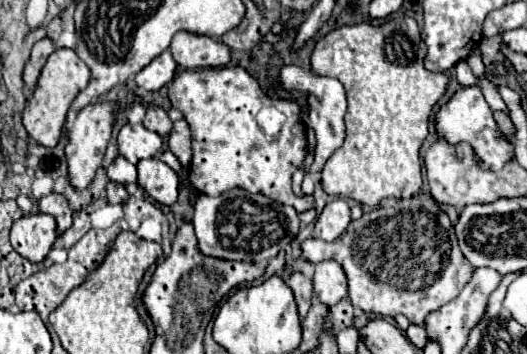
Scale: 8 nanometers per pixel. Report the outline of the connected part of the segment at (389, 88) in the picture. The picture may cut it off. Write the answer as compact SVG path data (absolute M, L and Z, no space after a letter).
M405 17L389 19L379 27L369 23L345 25L333 29L331 33L327 33L323 39L317 41L311 55L313 71L317 75L329 75L339 79L345 85L349 99L349 109L345 119L345 141L329 157L329 161L321 171L321 185L327 195L349 197L361 205L375 207L385 197L411 199L415 193L419 193L423 183L419 147L429 133L431 111L437 105L437 101L445 95L449 83L445 73L429 73L423 67L425 55L427 49L419 35L419 27L415 19L405 21Z

